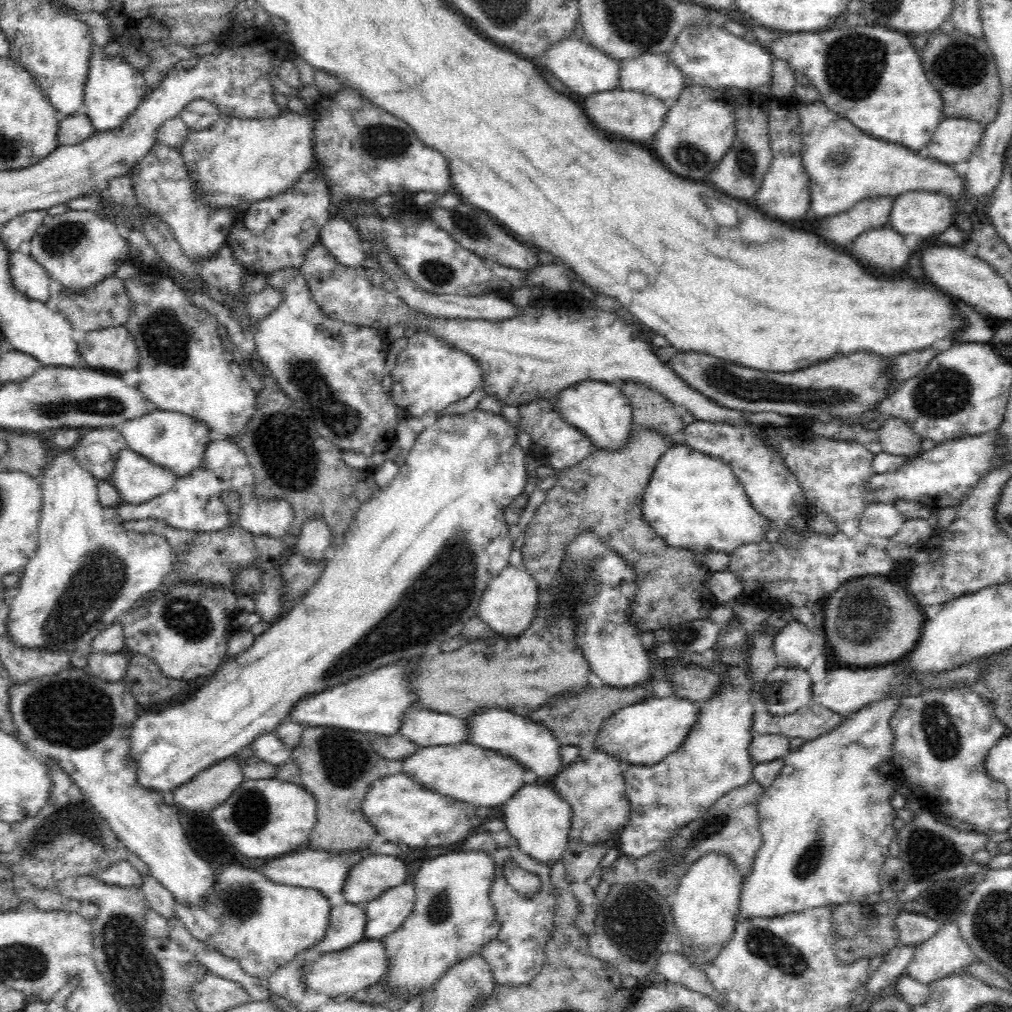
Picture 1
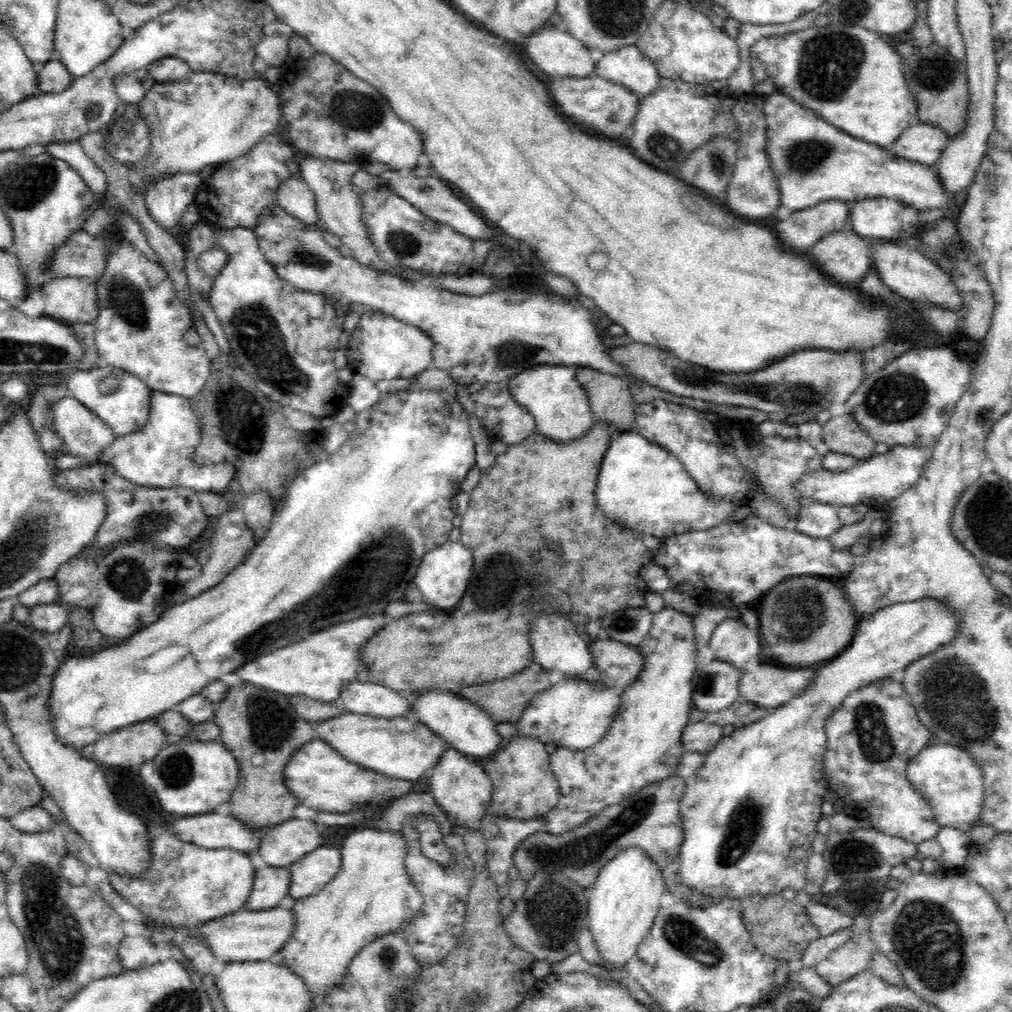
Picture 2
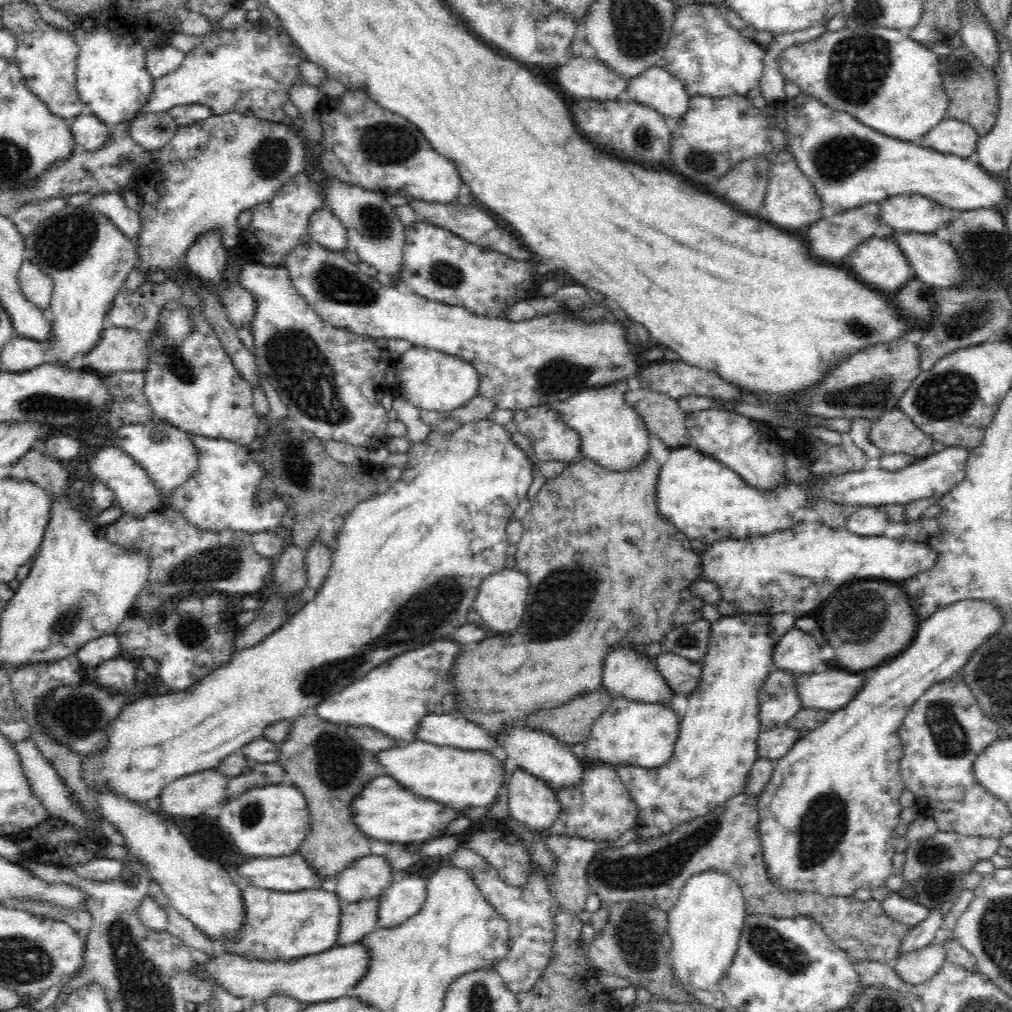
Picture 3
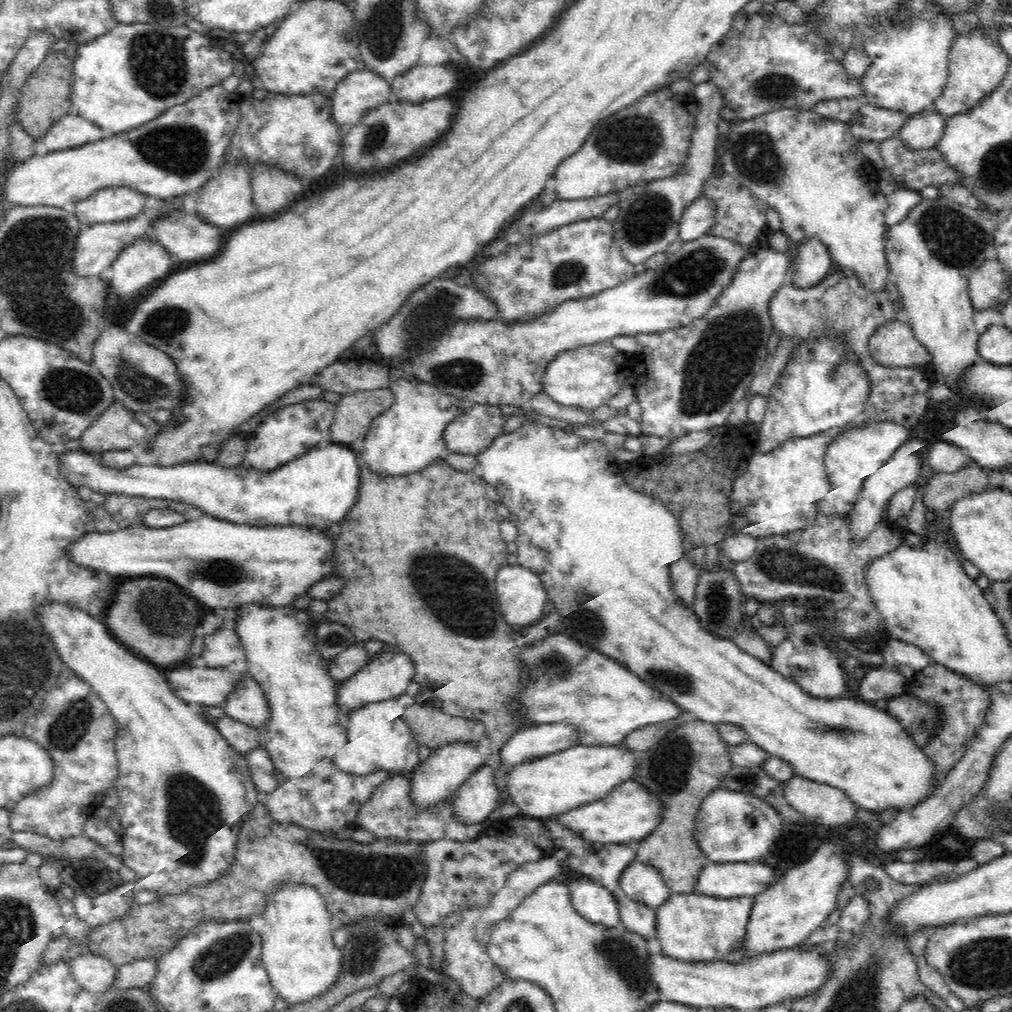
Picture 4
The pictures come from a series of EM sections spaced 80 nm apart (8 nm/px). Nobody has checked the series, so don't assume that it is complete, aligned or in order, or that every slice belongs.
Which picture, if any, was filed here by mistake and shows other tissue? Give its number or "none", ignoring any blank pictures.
none

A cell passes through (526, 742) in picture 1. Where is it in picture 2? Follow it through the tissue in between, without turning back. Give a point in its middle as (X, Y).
(466, 728)

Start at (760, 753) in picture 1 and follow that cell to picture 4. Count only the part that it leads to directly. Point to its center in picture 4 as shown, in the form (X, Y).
(242, 738)

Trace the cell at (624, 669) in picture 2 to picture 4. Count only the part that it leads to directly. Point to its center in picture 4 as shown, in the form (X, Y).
(356, 657)

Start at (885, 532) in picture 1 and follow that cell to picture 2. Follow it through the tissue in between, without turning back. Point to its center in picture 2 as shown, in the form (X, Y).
(817, 521)

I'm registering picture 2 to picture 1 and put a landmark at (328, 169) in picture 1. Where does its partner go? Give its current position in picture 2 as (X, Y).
(296, 132)

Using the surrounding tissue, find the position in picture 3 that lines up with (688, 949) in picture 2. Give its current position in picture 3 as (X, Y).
(773, 958)

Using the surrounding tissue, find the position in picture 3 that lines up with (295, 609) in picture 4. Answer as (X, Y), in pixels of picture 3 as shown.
(725, 614)

